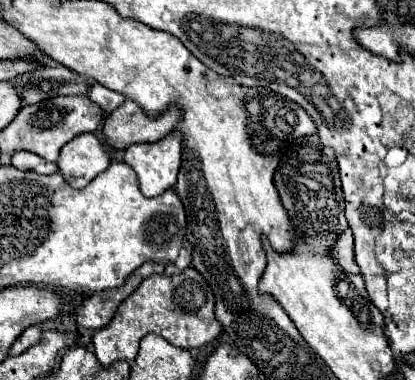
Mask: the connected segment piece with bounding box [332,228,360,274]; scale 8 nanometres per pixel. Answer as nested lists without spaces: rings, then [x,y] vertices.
[[[348,228],[336,242],[334,250],[332,250],[336,262],[342,266],[344,272],[352,272],[352,274],[358,274],[360,268],[354,260],[354,238],[352,238],[352,230]]]

